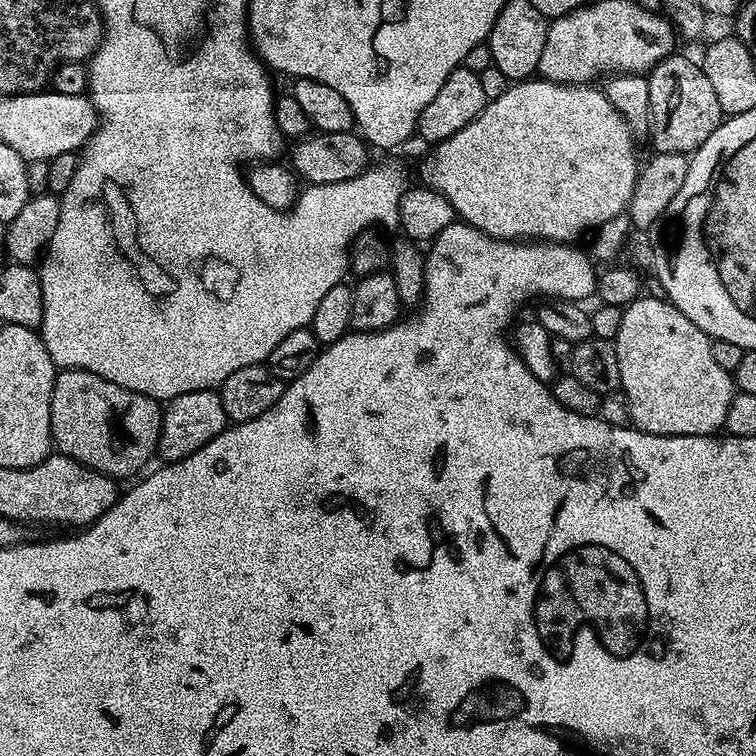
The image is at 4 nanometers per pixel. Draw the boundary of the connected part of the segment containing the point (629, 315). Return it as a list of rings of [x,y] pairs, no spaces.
[[[647,294],[641,295],[640,299],[632,301],[624,308],[622,326],[618,326],[618,334],[614,343],[618,354],[620,388],[624,393],[624,397],[628,400],[632,424],[639,428],[641,432],[649,432],[659,436],[710,436],[719,433],[723,429],[726,422],[726,410],[730,410],[730,402],[734,395],[733,373],[722,370],[722,366],[718,366],[718,361],[714,358],[712,340],[702,329],[694,326],[694,322],[690,322],[690,318],[686,318],[686,314],[682,314],[682,310],[678,310],[673,304],[669,304],[667,299],[660,300]]]

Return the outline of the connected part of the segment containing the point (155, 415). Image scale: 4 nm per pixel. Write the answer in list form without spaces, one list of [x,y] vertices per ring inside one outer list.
[[[66,368],[56,373],[54,390],[50,398],[50,422],[52,439],[59,455],[74,458],[82,466],[113,478],[132,475],[135,477],[135,472],[139,468],[147,469],[148,459],[157,455],[156,447],[160,441],[162,426],[162,404],[146,394],[114,386],[114,382],[98,374],[90,374],[77,368]]]

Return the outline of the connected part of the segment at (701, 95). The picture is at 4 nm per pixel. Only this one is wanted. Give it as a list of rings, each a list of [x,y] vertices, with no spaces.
[[[673,54],[652,67],[647,73],[650,90],[650,114],[648,136],[656,152],[666,154],[691,154],[696,152],[718,130],[725,119],[722,106],[714,95],[710,78],[706,78],[703,67],[688,56]]]

